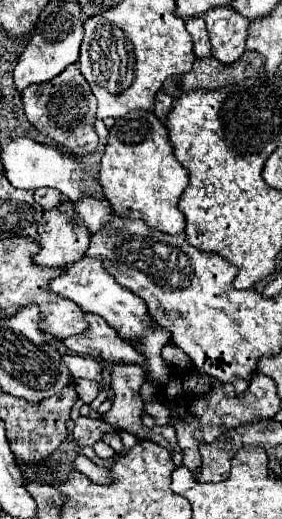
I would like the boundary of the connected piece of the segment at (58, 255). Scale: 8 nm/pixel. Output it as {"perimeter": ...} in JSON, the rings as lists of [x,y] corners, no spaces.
{"perimeter":[[[69,200],[43,212],[39,244],[41,250],[35,256],[35,264],[39,266],[69,266],[83,258],[89,248],[89,230]]]}

